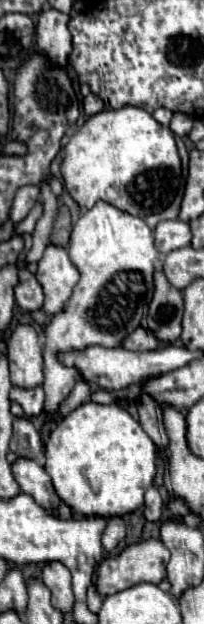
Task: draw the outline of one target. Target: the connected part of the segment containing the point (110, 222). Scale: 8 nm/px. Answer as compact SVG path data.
M97 202L73 226L71 242L69 242L69 256L71 256L71 262L79 268L81 278L79 278L71 298L67 300L65 308L59 314L55 314L51 318L51 322L47 324L47 328L45 328L45 348L43 348L45 382L43 382L43 390L45 390L45 396L47 396L47 400L45 400L45 418L51 420L51 422L57 420L59 406L67 400L67 396L71 394L75 382L81 378L79 370L71 368L71 366L63 366L59 362L57 354L83 350L83 348L89 348L89 346L95 346L95 344L103 346L103 348L121 346L123 340L141 324L143 308L153 296L153 270L155 270L155 260L157 260L159 252L155 248L153 232L149 230L149 226L141 218L135 218L127 212L121 212L121 210L117 210L115 206L111 206L107 202Z

